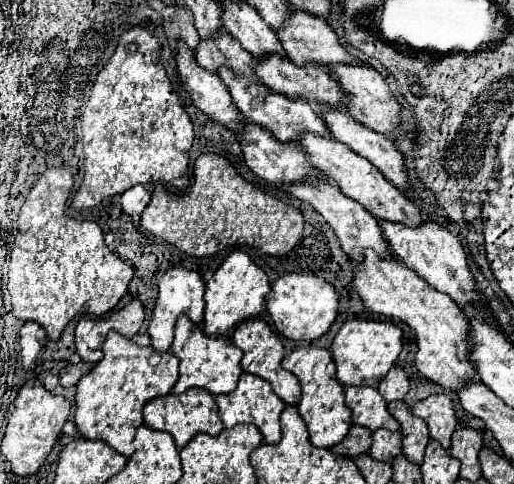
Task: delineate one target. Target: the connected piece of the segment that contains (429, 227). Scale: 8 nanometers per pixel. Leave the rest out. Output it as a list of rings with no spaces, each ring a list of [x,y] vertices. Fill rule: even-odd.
[[[425,219],[419,227],[407,227],[391,221],[379,221],[379,225],[391,253],[397,255],[397,259],[401,259],[409,269],[417,271],[429,285],[433,285],[437,291],[447,293],[457,305],[479,301],[473,275],[467,267],[467,255],[463,251],[463,245],[453,233],[449,233],[445,227],[429,219]]]

